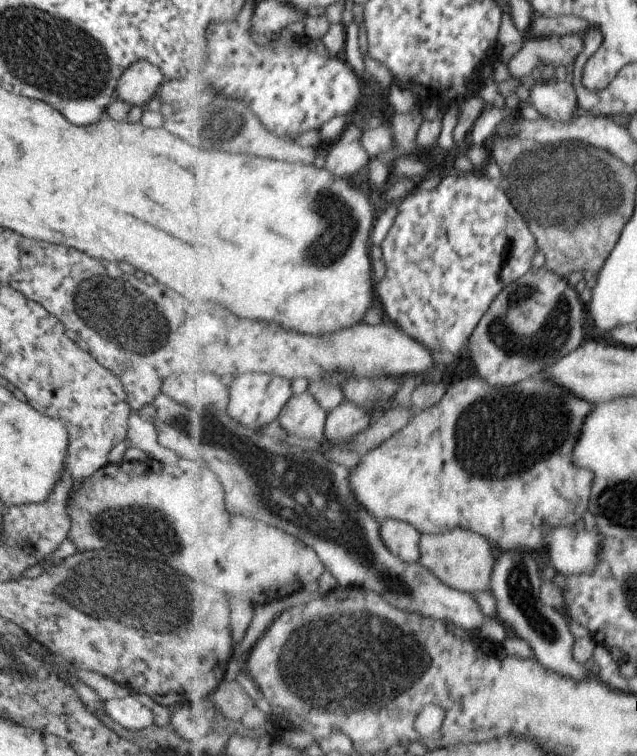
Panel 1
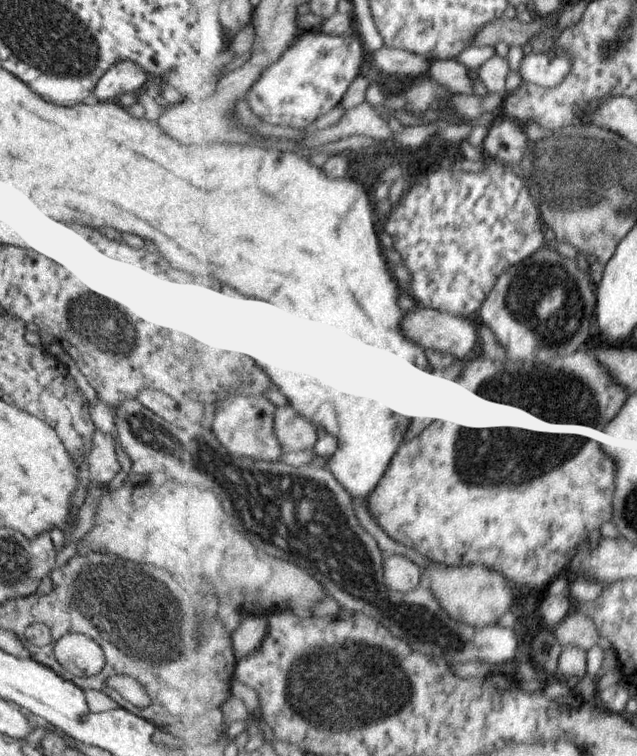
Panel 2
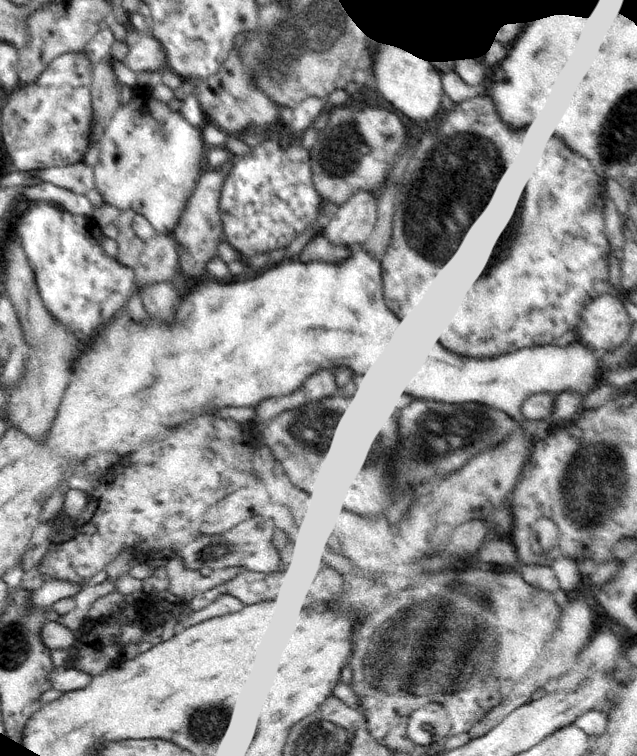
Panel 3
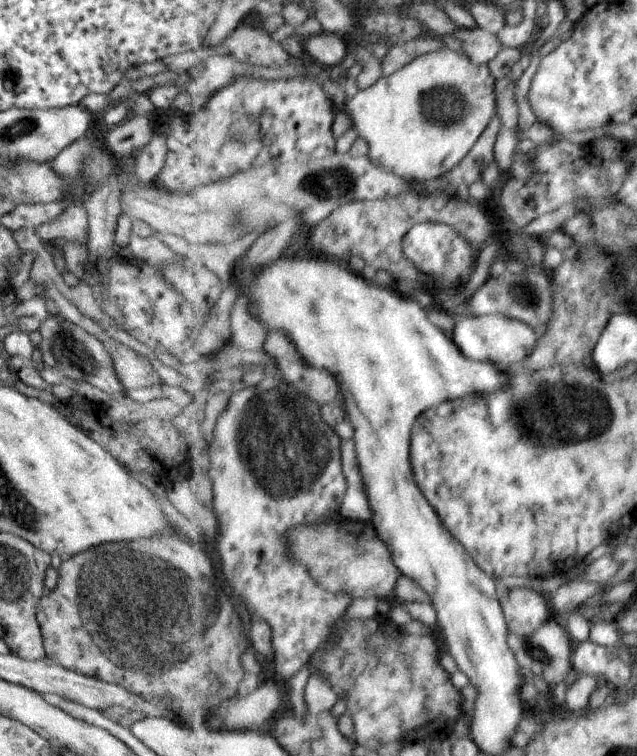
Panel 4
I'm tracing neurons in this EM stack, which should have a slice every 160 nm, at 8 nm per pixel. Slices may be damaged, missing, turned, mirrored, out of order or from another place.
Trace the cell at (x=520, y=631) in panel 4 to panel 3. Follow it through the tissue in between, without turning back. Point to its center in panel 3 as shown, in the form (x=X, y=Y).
(x=605, y=323)

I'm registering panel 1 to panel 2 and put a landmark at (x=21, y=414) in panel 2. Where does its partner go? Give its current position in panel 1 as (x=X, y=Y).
(x=27, y=400)

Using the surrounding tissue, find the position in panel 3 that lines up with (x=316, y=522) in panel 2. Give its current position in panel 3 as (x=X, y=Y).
(x=440, y=436)

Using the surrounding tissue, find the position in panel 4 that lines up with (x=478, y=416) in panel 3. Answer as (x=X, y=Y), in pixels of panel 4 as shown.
(x=365, y=522)

